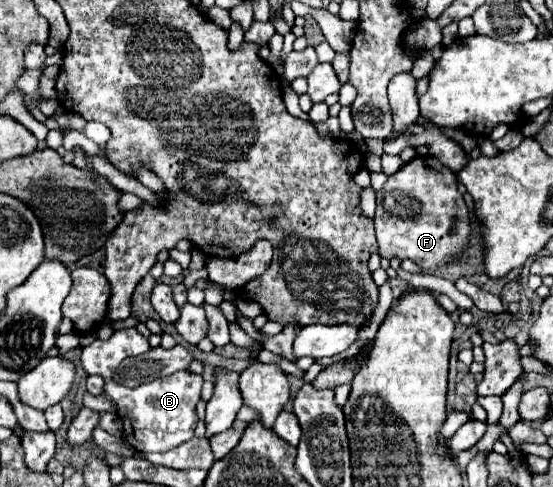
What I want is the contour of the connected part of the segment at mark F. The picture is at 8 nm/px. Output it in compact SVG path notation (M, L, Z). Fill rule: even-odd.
M417 156L417 158L413 158L411 162L407 162L401 170L397 170L395 174L391 174L391 176L387 178L387 182L383 184L383 188L377 192L375 230L377 230L377 244L379 244L379 256L381 256L381 258L387 258L387 260L389 260L389 258L393 258L393 256L397 256L399 260L411 258L411 260L413 260L419 268L441 268L441 266L445 266L445 264L451 264L451 262L459 260L461 252L467 248L471 226L469 226L469 210L467 210L467 206L465 206L465 202L463 202L461 192L457 190L457 180L455 180L455 174L453 174L447 166L443 166L437 158L433 158L433 156Z

